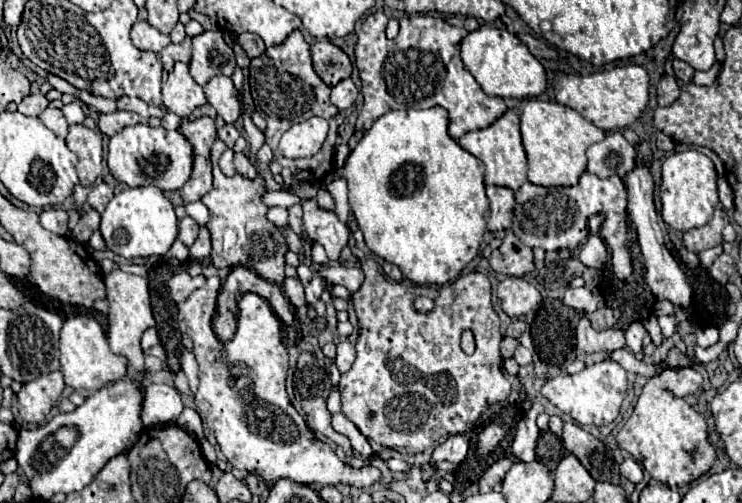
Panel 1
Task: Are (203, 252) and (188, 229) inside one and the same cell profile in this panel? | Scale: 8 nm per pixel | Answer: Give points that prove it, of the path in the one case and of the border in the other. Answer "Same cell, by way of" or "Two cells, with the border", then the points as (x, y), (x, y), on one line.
Two cells, with the border (189, 247), (191, 247), (195, 243), (195, 240), (198, 238), (200, 227)

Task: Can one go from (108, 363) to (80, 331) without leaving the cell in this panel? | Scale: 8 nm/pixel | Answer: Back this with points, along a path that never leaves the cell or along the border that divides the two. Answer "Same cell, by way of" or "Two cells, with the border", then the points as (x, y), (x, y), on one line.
Same cell, by way of (101, 347)

